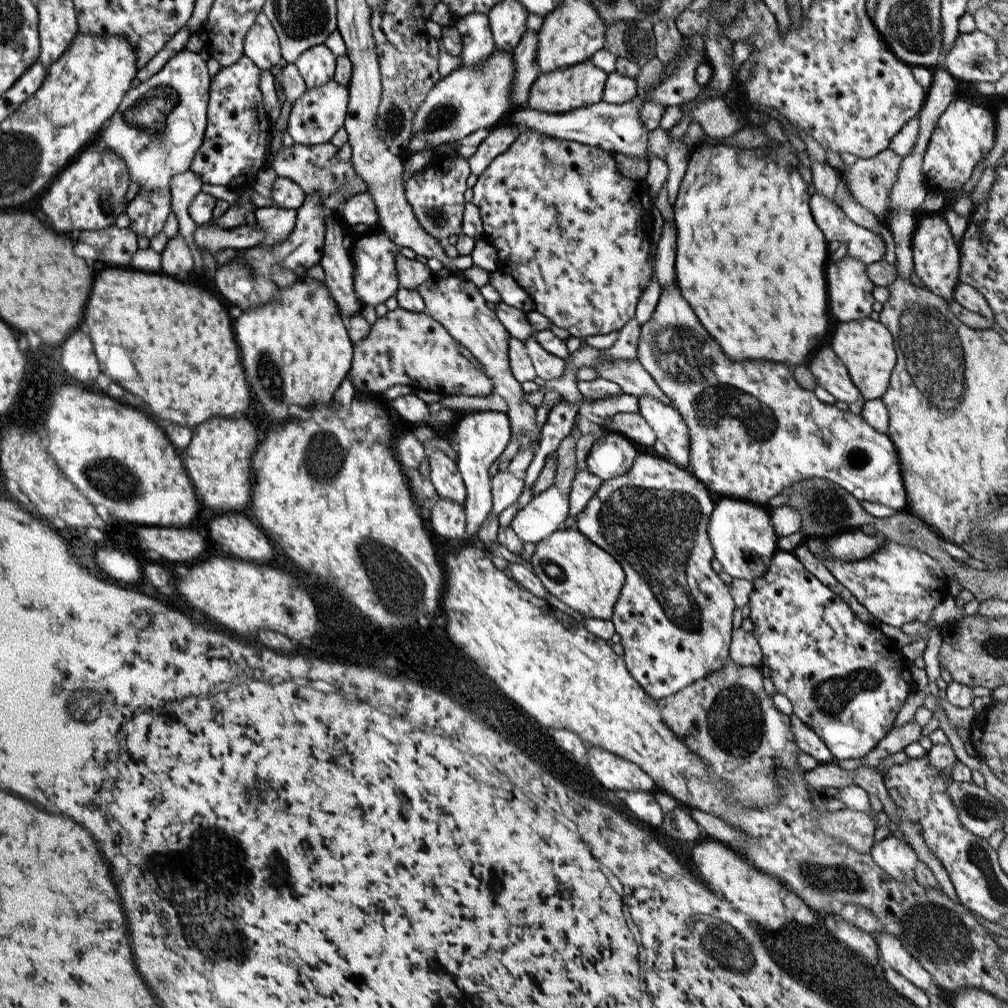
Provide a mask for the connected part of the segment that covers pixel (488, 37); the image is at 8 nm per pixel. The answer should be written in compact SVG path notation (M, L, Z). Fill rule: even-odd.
M472 13L457 17L454 27L462 39L462 66L474 66L496 49L487 14Z

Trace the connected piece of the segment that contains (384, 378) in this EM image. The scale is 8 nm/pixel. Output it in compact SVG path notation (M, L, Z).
M400 307L389 310L371 325L368 336L354 346L349 379L357 394L384 393L394 384L406 384L414 392L432 392L442 397L492 394L493 381L460 354L454 340L439 322L425 312L412 312Z

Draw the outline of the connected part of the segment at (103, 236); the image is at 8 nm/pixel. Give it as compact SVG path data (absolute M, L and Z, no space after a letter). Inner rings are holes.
M114 225L102 230L84 230L80 234L80 242L90 244L104 262L128 264L139 250L136 236L128 228Z

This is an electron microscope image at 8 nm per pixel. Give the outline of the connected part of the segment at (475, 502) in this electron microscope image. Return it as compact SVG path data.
M475 411L460 414L455 421L455 434L457 434L457 458L455 463L462 475L466 487L465 508L466 532L470 544L479 545L478 532L480 525L492 512L493 502L490 486L490 465L502 454L508 442L510 442L512 431L510 421L504 412L499 411Z

